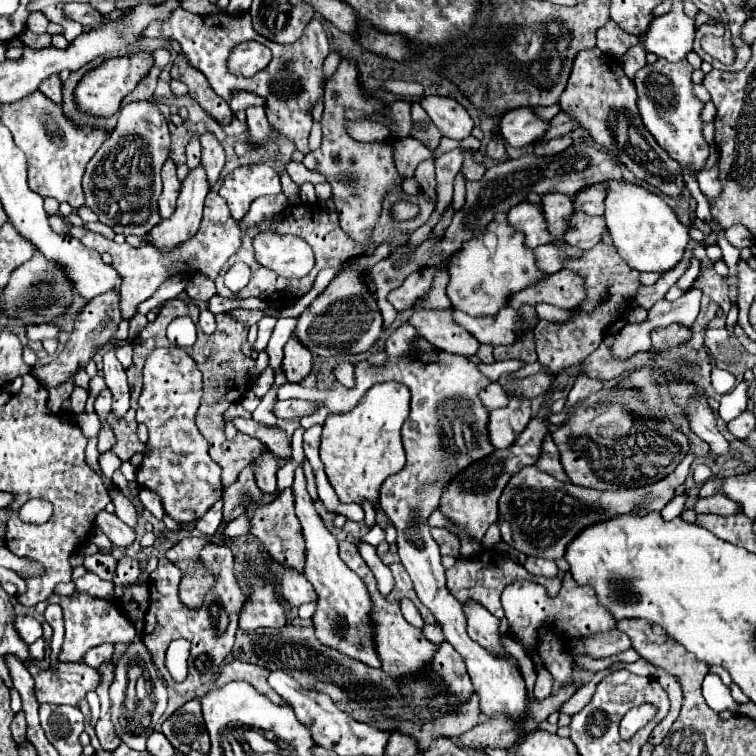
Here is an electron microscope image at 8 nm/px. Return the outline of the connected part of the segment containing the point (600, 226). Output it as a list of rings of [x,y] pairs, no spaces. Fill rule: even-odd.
[[[574,211],[570,217],[570,231],[566,233],[566,243],[580,249],[592,249],[600,241],[604,231],[604,217],[592,217],[582,211]]]

